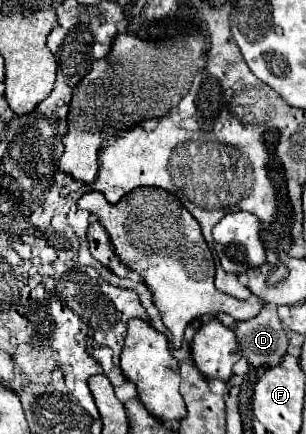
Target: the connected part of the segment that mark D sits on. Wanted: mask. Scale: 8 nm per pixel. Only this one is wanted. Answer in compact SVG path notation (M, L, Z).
M265 304L255 318L237 322L235 334L245 358L255 368L277 366L287 352L287 332L271 304Z

